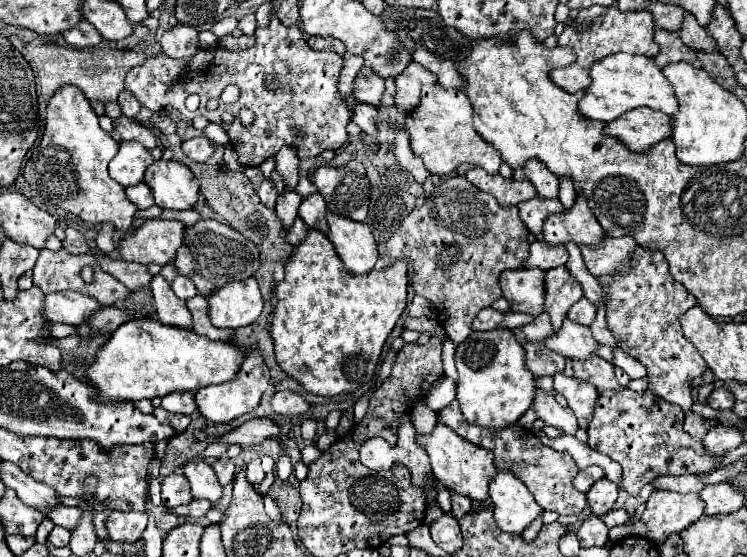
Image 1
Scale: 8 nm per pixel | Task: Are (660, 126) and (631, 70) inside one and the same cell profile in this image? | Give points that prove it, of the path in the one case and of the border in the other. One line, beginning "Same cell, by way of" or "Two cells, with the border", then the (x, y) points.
Two cells, with the border (605, 123), (612, 122), (612, 120), (621, 116), (624, 112), (641, 107), (662, 111), (671, 117)

